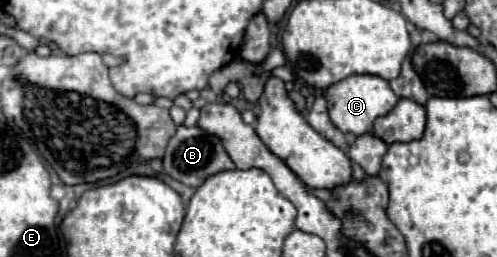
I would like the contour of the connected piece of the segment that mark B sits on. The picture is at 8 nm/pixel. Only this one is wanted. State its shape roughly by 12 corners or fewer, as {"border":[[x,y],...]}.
{"border":[[179,125],[163,169],[183,185],[235,169],[219,137]]}

